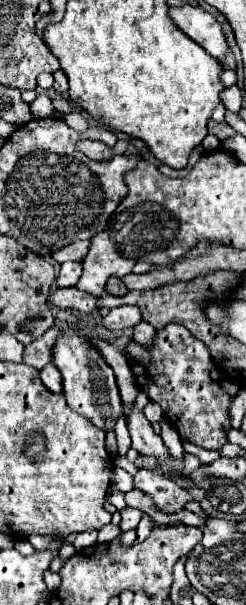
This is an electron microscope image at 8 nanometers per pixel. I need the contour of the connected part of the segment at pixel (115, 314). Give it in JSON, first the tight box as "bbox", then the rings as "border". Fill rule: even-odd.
{"bbox":[104,305,142,329],"border":[[[122,305],[116,309],[110,309],[110,313],[104,317],[104,325],[108,329],[126,329],[134,327],[142,321],[142,313],[134,305]]]}

